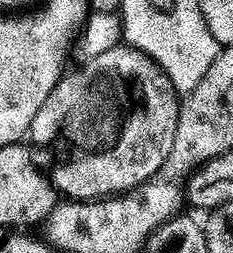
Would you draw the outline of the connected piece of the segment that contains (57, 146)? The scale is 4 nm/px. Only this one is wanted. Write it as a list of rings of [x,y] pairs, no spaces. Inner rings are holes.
[[[117,46],[100,54],[99,57],[85,61],[81,66],[83,68],[76,72],[72,72],[68,76],[67,74],[63,75],[52,90],[52,94],[48,94],[44,106],[40,106],[40,110],[36,110],[36,118],[32,118],[28,140],[31,145],[39,144],[42,148],[51,148],[54,151],[54,160],[58,165],[52,170],[49,169],[48,179],[54,185],[54,191],[59,197],[70,202],[93,202],[121,196],[125,192],[131,192],[134,188],[141,187],[146,180],[157,177],[159,170],[162,169],[168,158],[168,154],[172,154],[172,142],[176,142],[180,102],[174,89],[170,86],[170,81],[163,77],[158,65],[151,62],[135,48]]]

